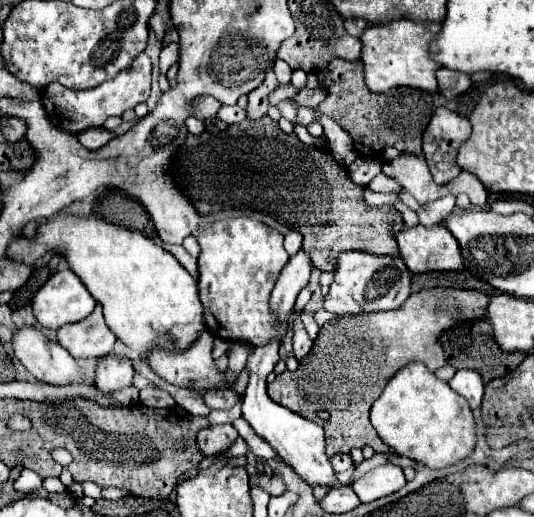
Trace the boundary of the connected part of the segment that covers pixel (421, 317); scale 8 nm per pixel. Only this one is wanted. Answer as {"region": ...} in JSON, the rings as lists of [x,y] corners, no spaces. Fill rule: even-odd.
{"region":[[[427,288],[427,290],[421,290],[421,292],[417,292],[417,294],[411,294],[407,300],[405,300],[405,304],[401,306],[401,308],[397,308],[397,310],[389,310],[389,312],[375,312],[375,314],[357,314],[357,316],[337,316],[337,318],[333,318],[333,320],[329,320],[329,322],[325,322],[323,326],[321,326],[321,330],[319,330],[319,334],[317,334],[317,338],[315,338],[315,342],[313,342],[313,348],[311,348],[311,352],[303,358],[303,360],[299,360],[299,368],[295,370],[295,372],[283,372],[283,374],[279,374],[271,384],[269,384],[269,398],[273,400],[273,402],[277,402],[277,404],[281,404],[281,406],[287,406],[289,410],[293,410],[295,414],[299,414],[299,416],[305,416],[305,418],[309,418],[309,420],[317,420],[317,424],[325,430],[325,452],[327,452],[327,456],[331,458],[331,456],[335,456],[335,454],[347,454],[351,448],[363,448],[363,446],[371,446],[375,452],[391,452],[391,448],[379,438],[379,434],[375,432],[375,428],[371,426],[371,422],[369,422],[369,410],[371,410],[371,404],[373,404],[373,400],[375,398],[379,398],[381,396],[381,392],[383,392],[383,388],[387,386],[387,380],[391,380],[391,376],[395,376],[395,372],[397,370],[401,370],[403,366],[407,366],[409,362],[423,362],[431,372],[435,372],[437,368],[441,368],[441,366],[445,366],[445,352],[443,352],[443,346],[439,344],[439,336],[447,330],[447,328],[453,328],[455,324],[461,324],[461,322],[467,322],[467,320],[483,320],[483,318],[487,318],[487,304],[489,304],[489,296],[485,296],[483,292],[479,292],[479,290],[457,290],[457,288]],[[423,324],[425,324],[425,350],[423,350],[423,340],[421,340],[421,334],[423,334]],[[317,410],[327,410],[329,414],[331,414],[331,418],[325,422],[325,420],[321,420],[319,416],[317,416]]]}

